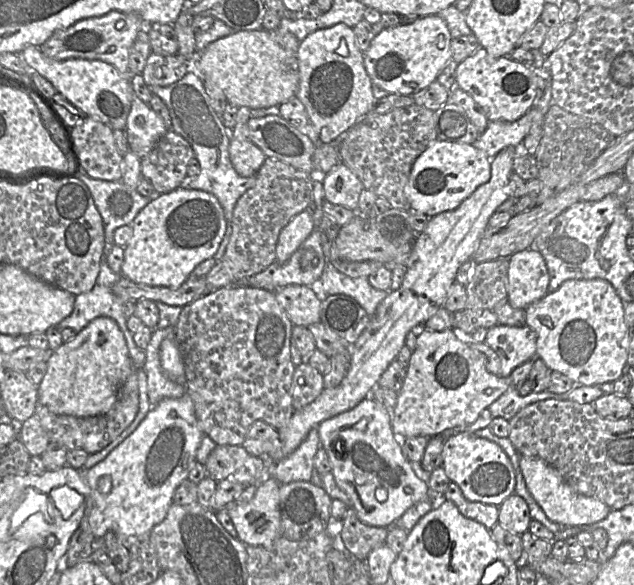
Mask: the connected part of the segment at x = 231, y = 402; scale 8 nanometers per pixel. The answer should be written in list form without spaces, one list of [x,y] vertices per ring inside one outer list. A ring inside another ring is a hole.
[[[230,285],[211,291],[207,295],[194,300],[182,308],[177,324],[174,327],[174,338],[181,350],[185,364],[186,393],[188,393],[193,400],[199,428],[203,434],[210,437],[215,444],[231,446],[242,445],[248,429],[255,421],[264,421],[278,430],[286,426],[291,420],[295,411],[292,403],[291,385],[296,367],[292,362],[290,351],[293,327],[293,323],[276,299],[273,291],[253,288],[246,285]]]

